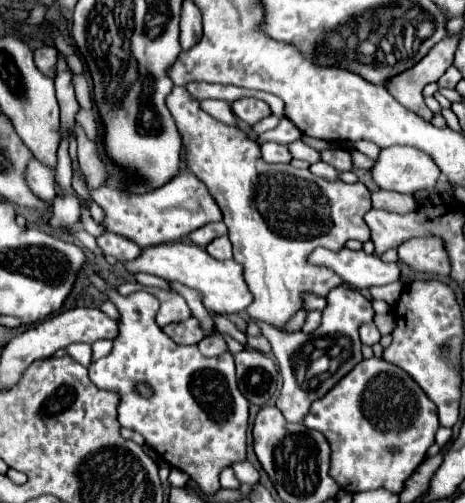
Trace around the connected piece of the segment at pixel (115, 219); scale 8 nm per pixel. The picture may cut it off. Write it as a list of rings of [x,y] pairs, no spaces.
[[[183,170],[179,176],[169,180],[165,186],[153,192],[145,192],[145,194],[133,194],[133,192],[109,188],[109,186],[99,186],[99,188],[87,186],[87,190],[91,198],[105,210],[103,226],[109,232],[121,234],[137,242],[141,248],[181,240],[189,236],[193,230],[209,222],[219,222],[223,218],[207,186],[203,186],[203,182],[199,182],[199,178],[195,178],[189,170]]]

